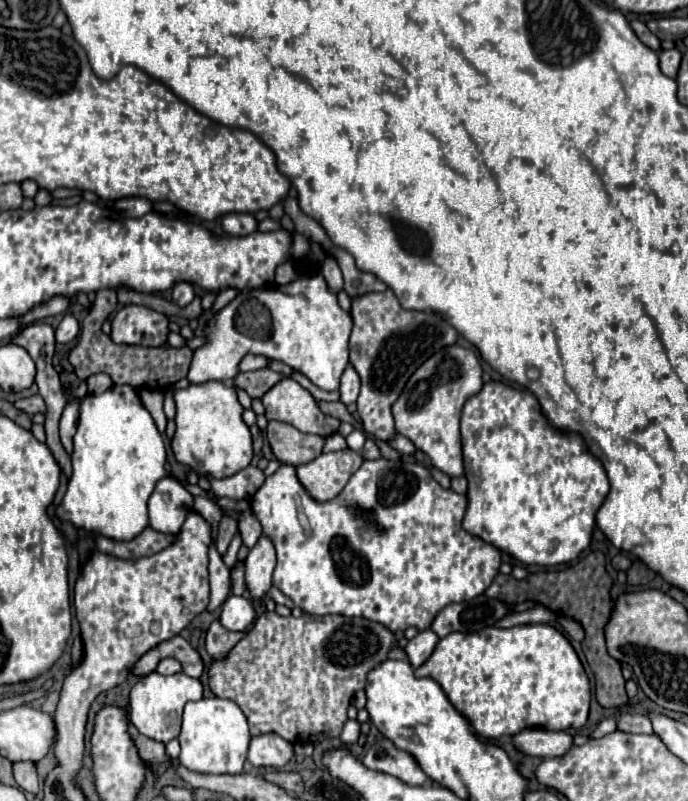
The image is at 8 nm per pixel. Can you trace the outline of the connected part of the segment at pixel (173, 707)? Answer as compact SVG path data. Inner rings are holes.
M150 672L142 676L134 688L130 690L130 710L132 710L132 724L138 728L140 734L168 744L172 738L180 734L180 722L182 722L182 708L190 700L202 698L202 682L198 678L186 676L184 672L162 676L158 672Z

